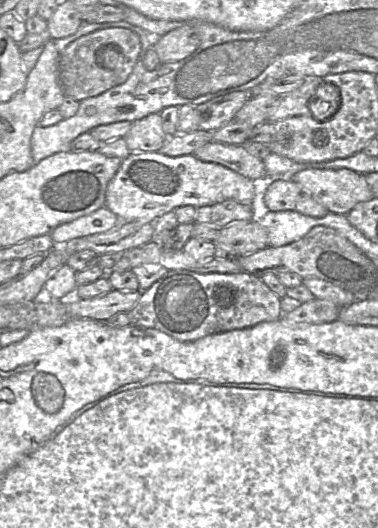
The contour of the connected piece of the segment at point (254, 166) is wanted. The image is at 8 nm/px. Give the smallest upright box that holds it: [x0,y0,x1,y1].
[193,142,267,180]

